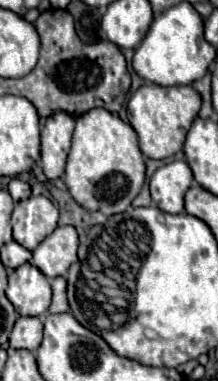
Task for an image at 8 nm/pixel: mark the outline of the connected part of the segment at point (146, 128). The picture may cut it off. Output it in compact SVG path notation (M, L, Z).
M144 84L128 100L128 122L136 130L140 150L148 158L164 160L174 156L184 146L188 128L200 110L200 94L192 86L158 86Z

